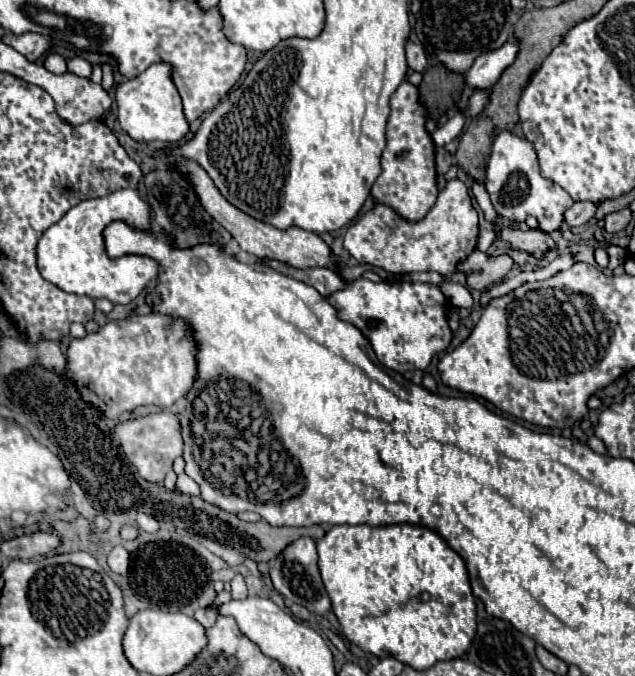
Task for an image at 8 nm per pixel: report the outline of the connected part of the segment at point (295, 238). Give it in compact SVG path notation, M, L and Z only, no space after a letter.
M183 160L177 164L177 168L189 176L189 182L193 184L203 208L213 216L213 220L217 220L235 240L237 244L241 246L241 250L257 256L259 260L277 260L277 262L283 262L291 268L329 268L329 270L339 270L339 262L337 262L337 256L331 252L331 248L325 244L325 240L321 240L321 236L317 236L315 232L307 232L307 230L301 230L297 226L293 228L287 228L287 230L277 230L273 228L271 224L265 224L265 222L259 222L251 216L247 216L245 212L241 212L239 208L231 206L223 196L221 192L215 188L215 184L211 182L211 178L207 176L207 172L195 164L195 162L189 162L189 160Z

